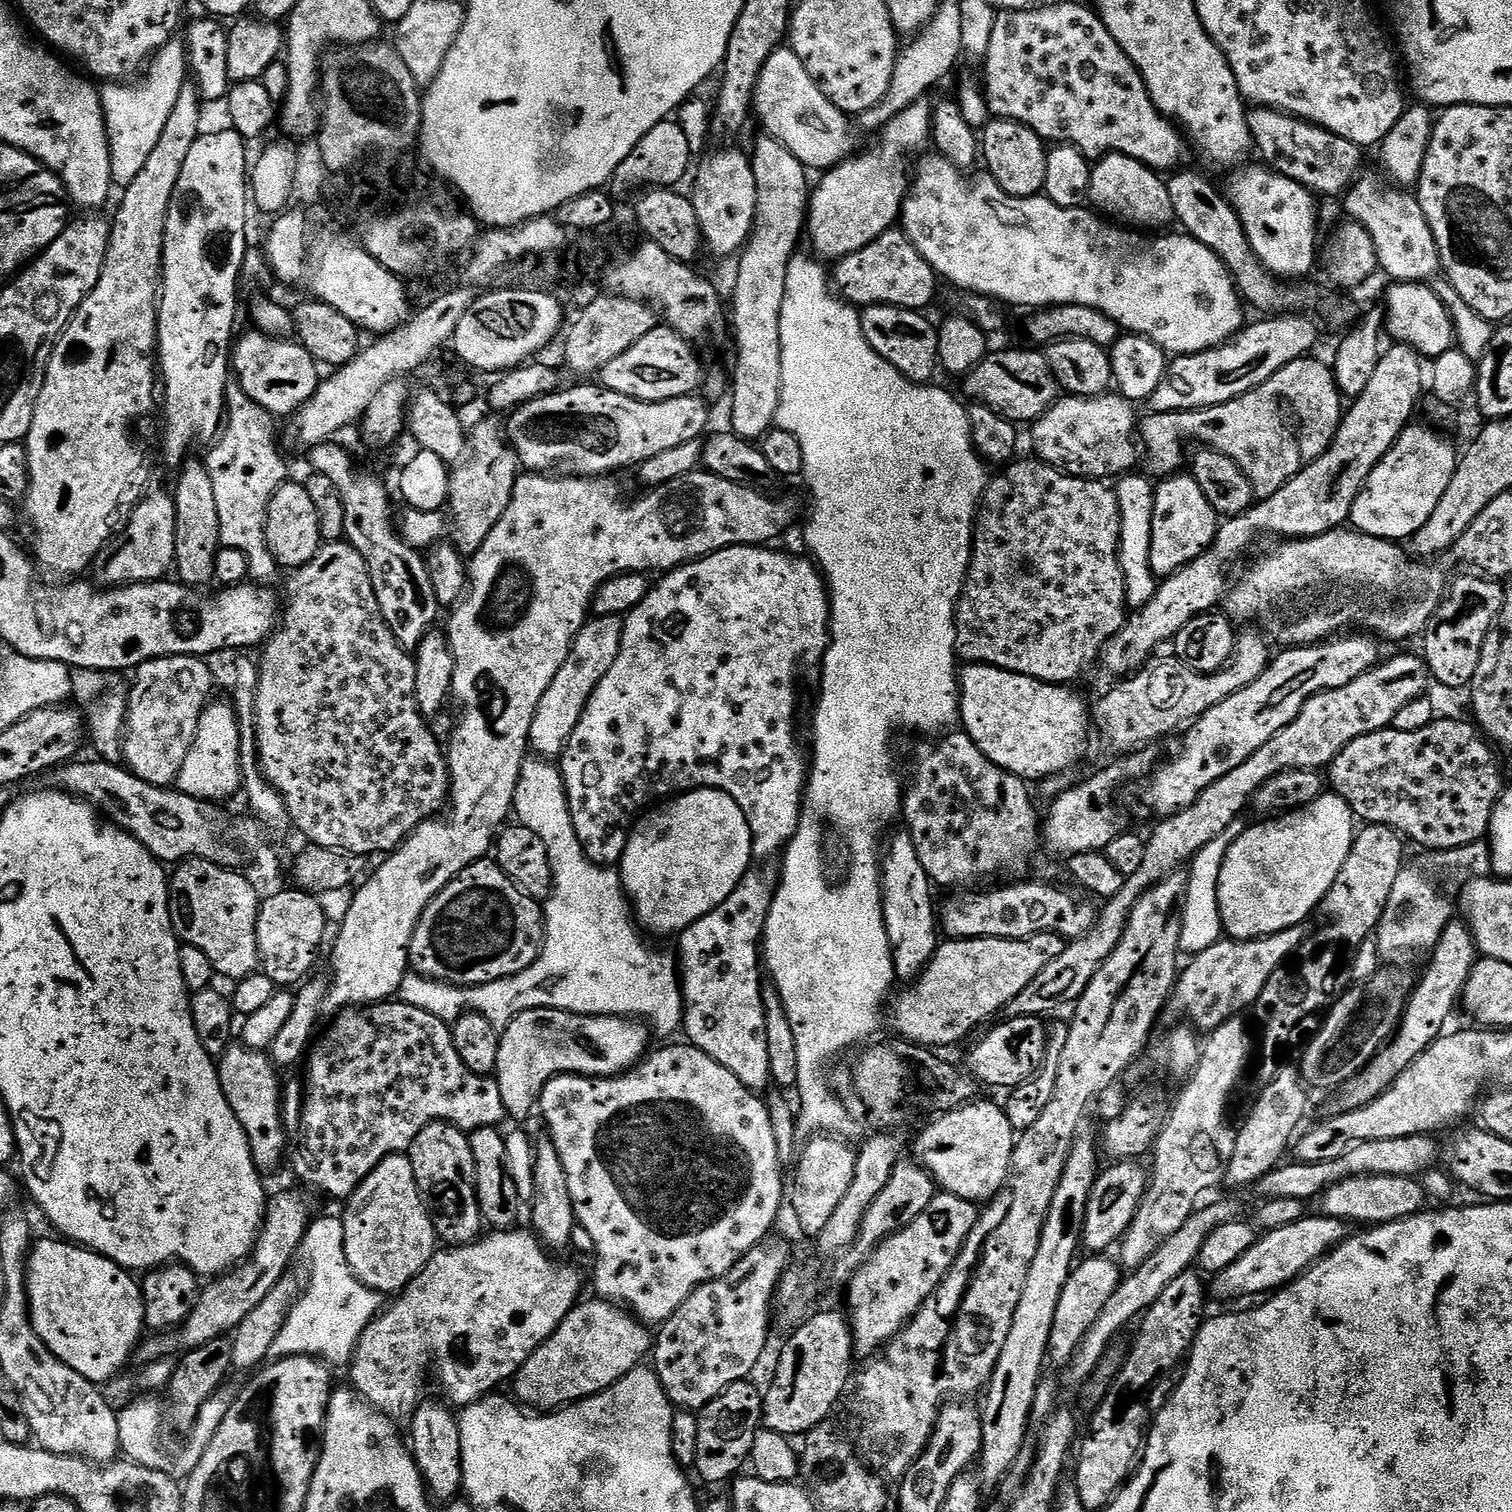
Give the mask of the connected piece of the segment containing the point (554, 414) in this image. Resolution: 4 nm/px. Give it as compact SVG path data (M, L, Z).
M584 382L581 388L568 388L551 392L549 396L539 396L536 400L522 405L511 413L510 422L506 424L506 436L513 448L516 449L516 455L520 458L520 463L525 469L531 470L533 473L556 474L561 470L571 470L576 474L612 474L615 468L628 468L639 465L641 460L649 460L654 458L654 454L662 454L662 450L670 450L673 446L682 446L682 442L690 442L691 440L701 439L709 431L708 428L708 408L699 399L699 395L683 396L682 398L670 398L666 402L646 402L645 400L635 400L634 398L626 398L626 394L618 394L611 392L599 386L593 386L591 383Z

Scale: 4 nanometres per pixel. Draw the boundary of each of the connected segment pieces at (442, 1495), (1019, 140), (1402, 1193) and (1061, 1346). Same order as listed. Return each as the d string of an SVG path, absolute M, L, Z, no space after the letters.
M421 1399L410 1417L410 1423L412 1423L412 1440L410 1436L412 1457L416 1459L416 1465L424 1479L424 1487L428 1489L429 1493L437 1501L452 1502L459 1497L456 1495L461 1495L464 1486L460 1422L457 1413L455 1411L452 1413L451 1410L453 1411L453 1409L443 1399L440 1399L441 1401L428 1399Z
M992 118L982 129L982 160L988 163L987 175L993 176L1008 196L1027 198L1043 193L1048 154L1046 141L1029 124Z
M1366 1174L1351 1176L1325 1189L1319 1197L1319 1211L1330 1218L1338 1218L1355 1226L1389 1224L1415 1212L1425 1211L1426 1193L1424 1185L1414 1176L1391 1176L1390 1174Z
M1092 1254L1087 1258L1081 1259L1075 1265L1070 1274L1070 1278L1066 1278L1066 1287L1062 1290L1062 1299L1058 1302L1058 1311L1054 1314L1054 1330L1050 1334L1050 1346L1048 1347L1048 1355L1051 1363L1063 1365L1072 1359L1076 1354L1076 1347L1082 1342L1082 1338L1092 1329L1094 1322L1098 1322L1098 1316L1102 1314L1102 1310L1106 1307L1106 1302L1110 1302L1114 1292L1118 1290L1122 1279L1122 1268L1115 1259L1111 1260L1108 1254Z

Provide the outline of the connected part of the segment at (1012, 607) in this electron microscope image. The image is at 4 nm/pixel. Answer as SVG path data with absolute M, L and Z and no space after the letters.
M1039 458L1009 463L991 477L976 514L972 537L972 561L964 580L964 595L956 609L956 655L968 664L992 664L1002 670L1017 672L1047 684L1071 685L1092 663L1101 659L1104 648L1112 636L1122 630L1126 603L1124 572L1120 568L1120 507L1115 491L1107 483L1089 480L1082 476L1069 476L1067 471L1052 468Z

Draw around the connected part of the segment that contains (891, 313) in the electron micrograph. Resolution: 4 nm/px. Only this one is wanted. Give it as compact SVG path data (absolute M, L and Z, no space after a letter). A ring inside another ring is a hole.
M870 304L860 312L860 325L872 349L914 384L929 383L933 379L931 376L938 372L940 363L940 333L937 325L932 325L924 315L923 311L915 308L899 308L889 304Z

